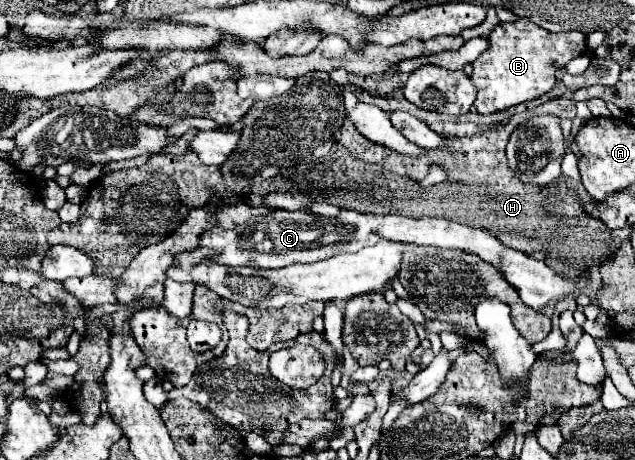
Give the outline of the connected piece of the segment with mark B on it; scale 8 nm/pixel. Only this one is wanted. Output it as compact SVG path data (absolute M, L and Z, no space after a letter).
M520 19L514 23L498 23L496 29L490 33L490 47L484 51L474 63L474 73L470 75L472 85L478 89L478 97L474 101L474 107L480 113L496 113L510 109L518 103L532 101L548 93L556 83L556 71L562 69L568 61L572 61L578 55L586 53L586 35L578 31L566 31L566 33L550 33L538 25L534 25L528 19Z

